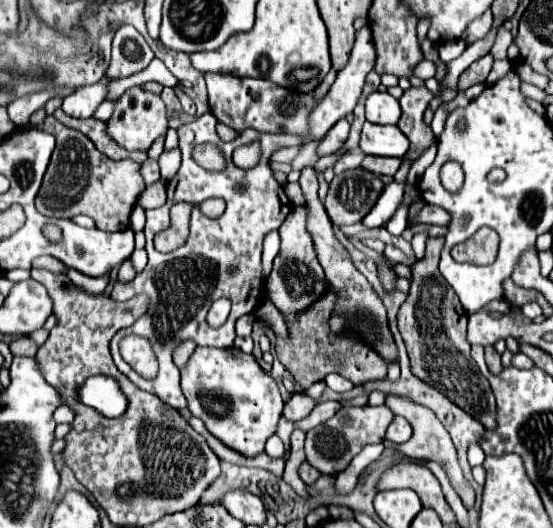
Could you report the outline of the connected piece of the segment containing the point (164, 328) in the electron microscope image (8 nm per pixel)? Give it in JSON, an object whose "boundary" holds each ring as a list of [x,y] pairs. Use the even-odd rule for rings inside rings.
{"boundary":[[[206,113],[198,119],[194,119],[192,123],[180,125],[178,127],[178,141],[180,141],[182,165],[180,165],[176,177],[168,183],[168,201],[160,209],[146,211],[144,235],[146,235],[148,265],[140,275],[136,275],[134,281],[116,283],[110,293],[110,297],[116,301],[130,299],[138,293],[146,293],[150,297],[150,307],[148,307],[148,313],[140,321],[136,321],[132,327],[120,329],[112,337],[110,349],[112,349],[112,357],[114,357],[116,367],[136,387],[140,387],[148,393],[154,393],[156,397],[166,401],[170,407],[180,411],[180,409],[186,409],[188,403],[182,397],[180,373],[172,361],[172,351],[184,339],[192,339],[204,347],[206,345],[212,345],[212,347],[232,347],[234,345],[236,319],[246,313],[252,313],[258,307],[258,303],[262,301],[262,241],[264,241],[266,233],[278,229],[284,223],[286,215],[290,213],[290,205],[288,203],[284,205],[286,197],[282,193],[282,187],[272,177],[272,169],[268,165],[268,159],[276,149],[290,147],[290,145],[296,145],[296,147],[304,145],[306,141],[310,141],[310,137],[300,139],[296,135],[270,135],[270,133],[258,133],[254,129],[246,129],[232,143],[224,143],[224,141],[220,141],[220,137],[216,133],[216,117],[212,113]],[[204,141],[220,143],[220,147],[226,155],[226,169],[224,171],[218,171],[218,173],[206,171],[192,159],[190,153],[194,149],[194,143],[204,143]],[[254,141],[260,143],[258,165],[254,165],[252,169],[238,169],[232,163],[232,151],[240,145],[254,143]],[[210,197],[220,197],[226,201],[226,213],[222,213],[222,217],[218,217],[218,219],[204,217],[202,211],[198,209],[198,205]],[[180,201],[186,201],[192,205],[190,235],[182,247],[178,247],[170,253],[160,253],[154,249],[152,239],[156,233],[170,227],[170,207]],[[232,267],[238,269],[236,275],[228,273]],[[220,297],[228,297],[232,301],[232,311],[228,315],[228,321],[220,329],[212,329],[206,323],[206,313],[210,309],[210,303]],[[124,333],[136,333],[136,335],[148,337],[152,341],[154,353],[160,363],[160,373],[154,381],[144,381],[120,357],[118,341],[120,341],[120,337],[124,337]]]}

